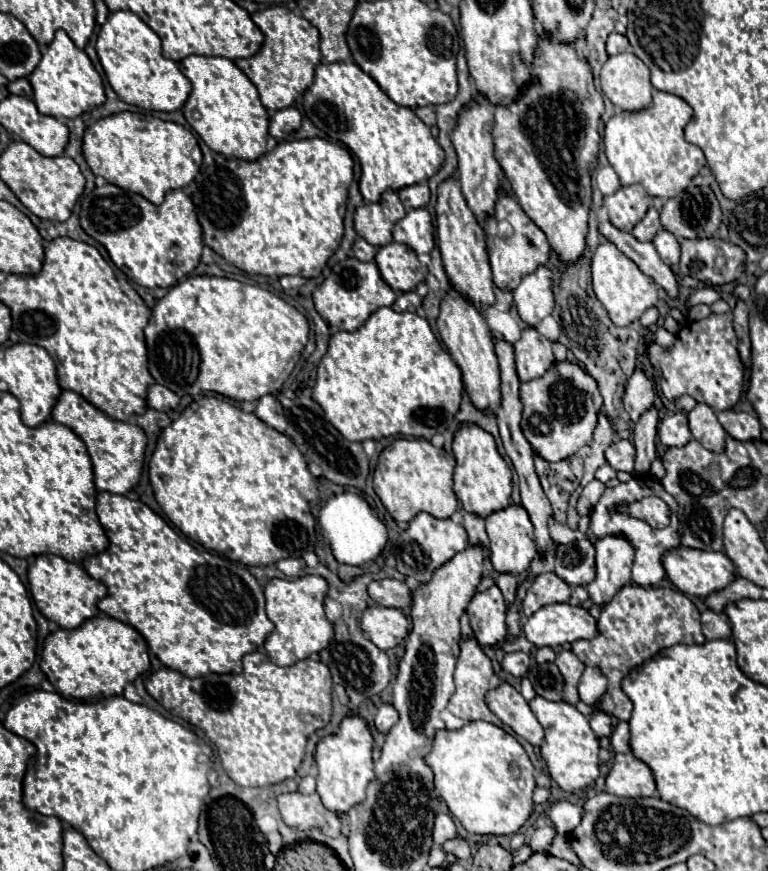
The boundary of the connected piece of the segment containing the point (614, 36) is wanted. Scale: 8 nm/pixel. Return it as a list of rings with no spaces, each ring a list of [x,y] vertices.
[[[610,33],[608,41],[606,41],[606,51],[608,55],[616,55],[616,53],[622,53],[622,51],[628,51],[630,45],[628,45],[628,39],[620,33]]]

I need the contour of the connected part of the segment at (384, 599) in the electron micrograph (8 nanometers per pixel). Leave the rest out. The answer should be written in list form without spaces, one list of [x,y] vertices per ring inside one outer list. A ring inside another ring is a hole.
[[[378,579],[378,581],[372,581],[368,587],[366,587],[370,599],[376,603],[376,605],[386,605],[386,607],[394,607],[394,609],[404,609],[412,603],[412,597],[410,597],[410,587],[404,583],[404,581],[396,581],[396,579]]]

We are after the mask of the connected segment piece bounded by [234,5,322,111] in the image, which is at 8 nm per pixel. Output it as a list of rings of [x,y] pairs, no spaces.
[[[272,5],[252,15],[256,27],[264,33],[260,51],[250,59],[236,59],[234,63],[248,75],[260,93],[260,101],[266,109],[278,111],[290,107],[314,81],[314,69],[320,63],[320,37],[318,29],[304,17],[294,15],[284,5]]]

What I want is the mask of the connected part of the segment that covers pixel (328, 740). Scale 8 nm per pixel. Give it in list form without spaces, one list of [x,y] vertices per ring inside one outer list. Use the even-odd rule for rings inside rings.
[[[348,711],[340,721],[338,731],[326,735],[316,745],[316,769],[318,769],[318,793],[322,803],[334,813],[346,813],[352,805],[364,801],[366,787],[374,777],[372,771],[372,747],[374,737],[368,727],[368,721],[358,715],[358,711]]]

